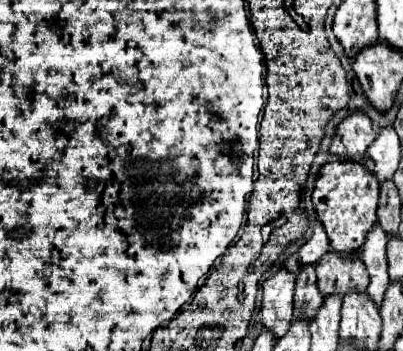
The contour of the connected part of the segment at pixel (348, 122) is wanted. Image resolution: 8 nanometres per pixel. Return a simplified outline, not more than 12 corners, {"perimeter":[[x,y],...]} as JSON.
{"perimeter":[[356,110],[336,126],[330,152],[362,160],[376,134]]}

